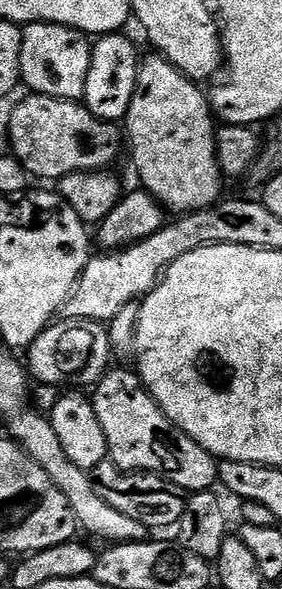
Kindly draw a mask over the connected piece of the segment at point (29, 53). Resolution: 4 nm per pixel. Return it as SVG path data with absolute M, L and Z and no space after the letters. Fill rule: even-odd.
M27 24L24 25L21 34L21 84L24 87L29 87L30 93L39 96L50 96L56 100L76 100L78 102L84 101L85 91L87 90L87 70L91 66L91 40L85 33L75 30L74 28L68 28L62 24Z

